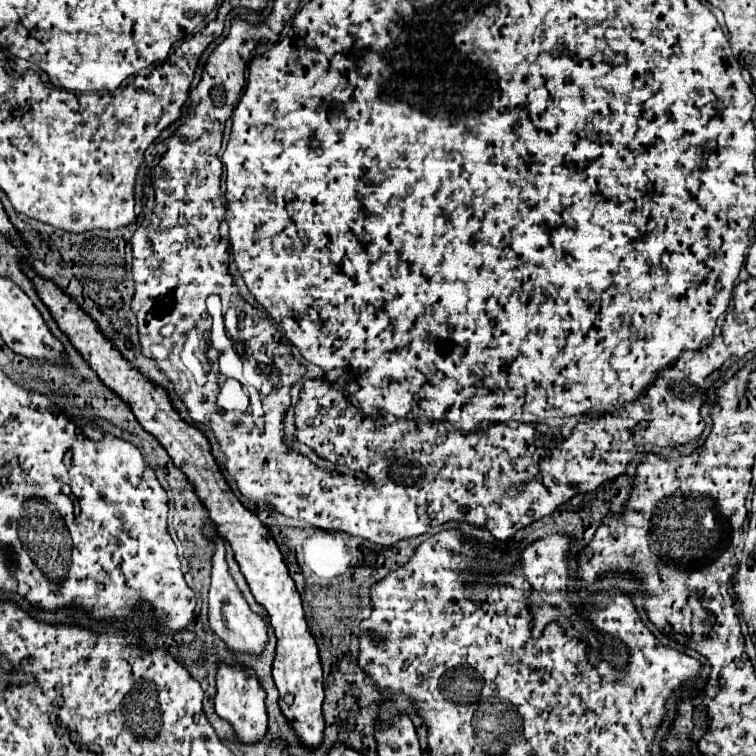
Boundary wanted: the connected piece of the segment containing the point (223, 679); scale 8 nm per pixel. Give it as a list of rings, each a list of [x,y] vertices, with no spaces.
[[[220,664],[218,676],[216,676],[216,688],[218,688],[218,692],[214,696],[216,714],[232,724],[234,734],[242,744],[246,744],[246,746],[258,744],[268,732],[268,718],[266,718],[266,706],[264,706],[266,694],[260,688],[254,672],[248,668],[240,668],[240,666]]]

